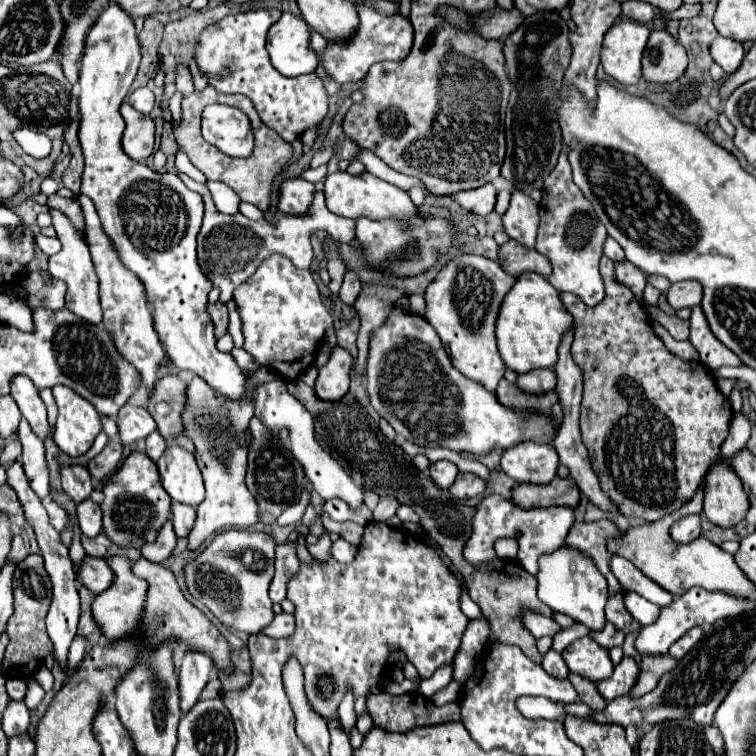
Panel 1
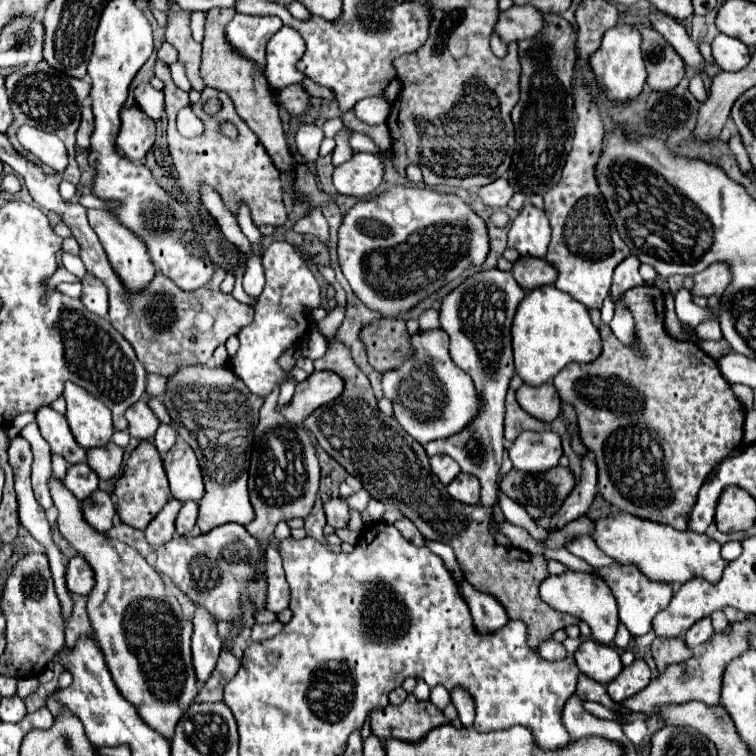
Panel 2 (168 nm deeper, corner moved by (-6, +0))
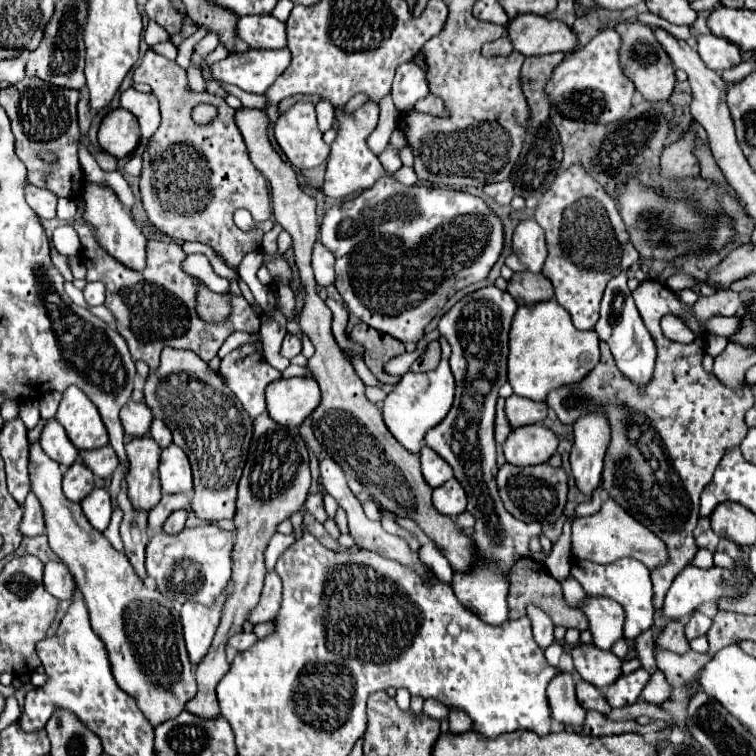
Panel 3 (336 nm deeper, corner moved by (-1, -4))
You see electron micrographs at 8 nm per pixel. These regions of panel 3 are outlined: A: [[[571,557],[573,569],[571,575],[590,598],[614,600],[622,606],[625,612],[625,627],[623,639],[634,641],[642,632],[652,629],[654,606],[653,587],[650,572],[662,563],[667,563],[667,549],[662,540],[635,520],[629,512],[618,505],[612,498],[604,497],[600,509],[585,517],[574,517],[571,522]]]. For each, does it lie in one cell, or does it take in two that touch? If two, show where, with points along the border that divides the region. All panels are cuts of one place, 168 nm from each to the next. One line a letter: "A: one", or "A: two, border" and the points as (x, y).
A: two, border (573, 559), (585, 559), (602, 564), (629, 556), (637, 559), (650, 571)

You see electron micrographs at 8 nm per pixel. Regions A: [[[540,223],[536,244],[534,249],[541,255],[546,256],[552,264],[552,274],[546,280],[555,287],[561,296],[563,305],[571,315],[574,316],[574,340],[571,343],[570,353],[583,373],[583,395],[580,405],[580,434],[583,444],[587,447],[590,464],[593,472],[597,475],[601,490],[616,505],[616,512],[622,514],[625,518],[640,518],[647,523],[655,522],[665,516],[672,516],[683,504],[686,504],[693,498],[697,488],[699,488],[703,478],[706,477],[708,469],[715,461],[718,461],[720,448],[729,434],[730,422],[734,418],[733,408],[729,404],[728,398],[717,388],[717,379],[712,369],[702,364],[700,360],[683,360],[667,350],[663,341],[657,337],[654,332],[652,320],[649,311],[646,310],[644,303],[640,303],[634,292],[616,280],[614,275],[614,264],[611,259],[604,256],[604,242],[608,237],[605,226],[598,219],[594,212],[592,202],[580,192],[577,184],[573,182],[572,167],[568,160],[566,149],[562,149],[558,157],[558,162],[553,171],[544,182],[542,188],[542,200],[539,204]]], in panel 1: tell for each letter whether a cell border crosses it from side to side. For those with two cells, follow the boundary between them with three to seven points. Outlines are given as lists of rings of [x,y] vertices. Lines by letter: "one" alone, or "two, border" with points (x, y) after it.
A: two, border (603, 254), (599, 272), (604, 295), (599, 303), (590, 306), (570, 292), (560, 293)

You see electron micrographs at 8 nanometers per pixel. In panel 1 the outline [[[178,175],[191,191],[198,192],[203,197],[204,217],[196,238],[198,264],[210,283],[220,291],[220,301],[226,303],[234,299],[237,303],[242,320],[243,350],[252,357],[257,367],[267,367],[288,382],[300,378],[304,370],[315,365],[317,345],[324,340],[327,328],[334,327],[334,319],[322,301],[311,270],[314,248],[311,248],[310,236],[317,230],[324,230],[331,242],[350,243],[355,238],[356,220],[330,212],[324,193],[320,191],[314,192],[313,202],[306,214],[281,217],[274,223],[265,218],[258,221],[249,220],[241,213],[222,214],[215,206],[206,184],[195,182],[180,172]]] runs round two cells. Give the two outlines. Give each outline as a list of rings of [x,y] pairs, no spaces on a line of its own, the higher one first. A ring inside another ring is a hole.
[[[180,172],[178,175],[191,191],[198,192],[203,197],[204,217],[196,238],[198,264],[209,278],[210,283],[220,291],[222,303],[234,299],[234,291],[239,285],[250,279],[261,262],[273,253],[282,254],[291,259],[296,268],[311,269],[314,262],[314,248],[311,248],[310,236],[317,230],[324,230],[331,242],[350,243],[355,238],[356,220],[330,212],[323,192],[314,192],[309,211],[303,216],[281,217],[274,223],[268,222],[265,218],[253,221],[241,213],[222,214],[215,206],[206,184],[195,182]]]
[[[273,253],[258,266],[250,279],[234,291],[234,300],[242,320],[243,350],[252,357],[255,366],[267,367],[288,382],[301,377],[301,373],[315,365],[317,345],[324,340],[325,331],[334,327],[334,319],[322,301],[311,269],[296,268],[291,259]]]

